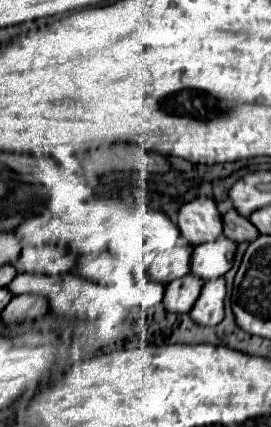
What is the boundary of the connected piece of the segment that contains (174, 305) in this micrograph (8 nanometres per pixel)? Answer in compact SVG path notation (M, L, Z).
M188 273L188 277L170 281L164 295L166 309L172 313L188 313L192 309L192 303L198 301L202 287L204 283L200 281L200 277L192 277L192 273Z

